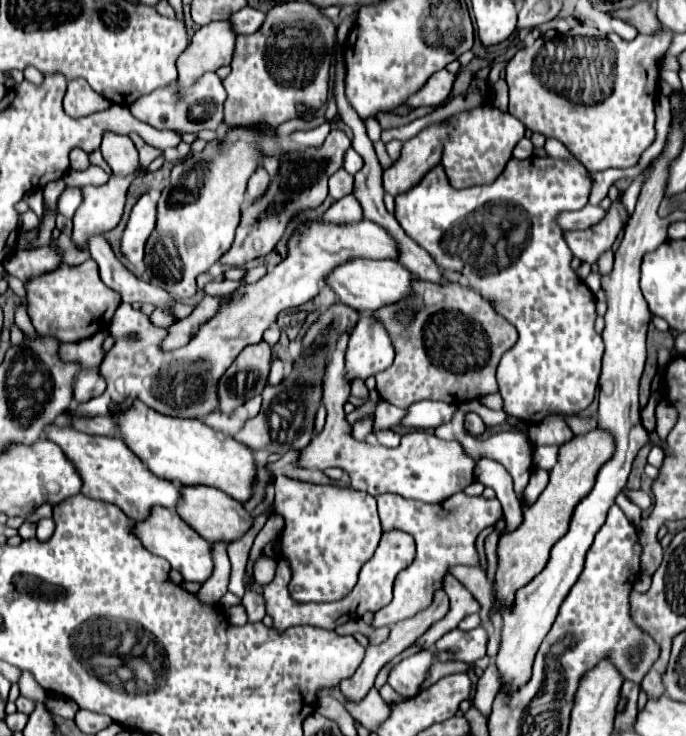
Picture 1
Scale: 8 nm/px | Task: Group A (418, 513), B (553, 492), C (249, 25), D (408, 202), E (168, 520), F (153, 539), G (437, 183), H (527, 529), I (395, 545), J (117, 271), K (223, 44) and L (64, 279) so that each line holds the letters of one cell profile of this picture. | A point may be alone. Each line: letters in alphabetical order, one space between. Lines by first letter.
A
B H
C
D G
E F
I
J
K
L

